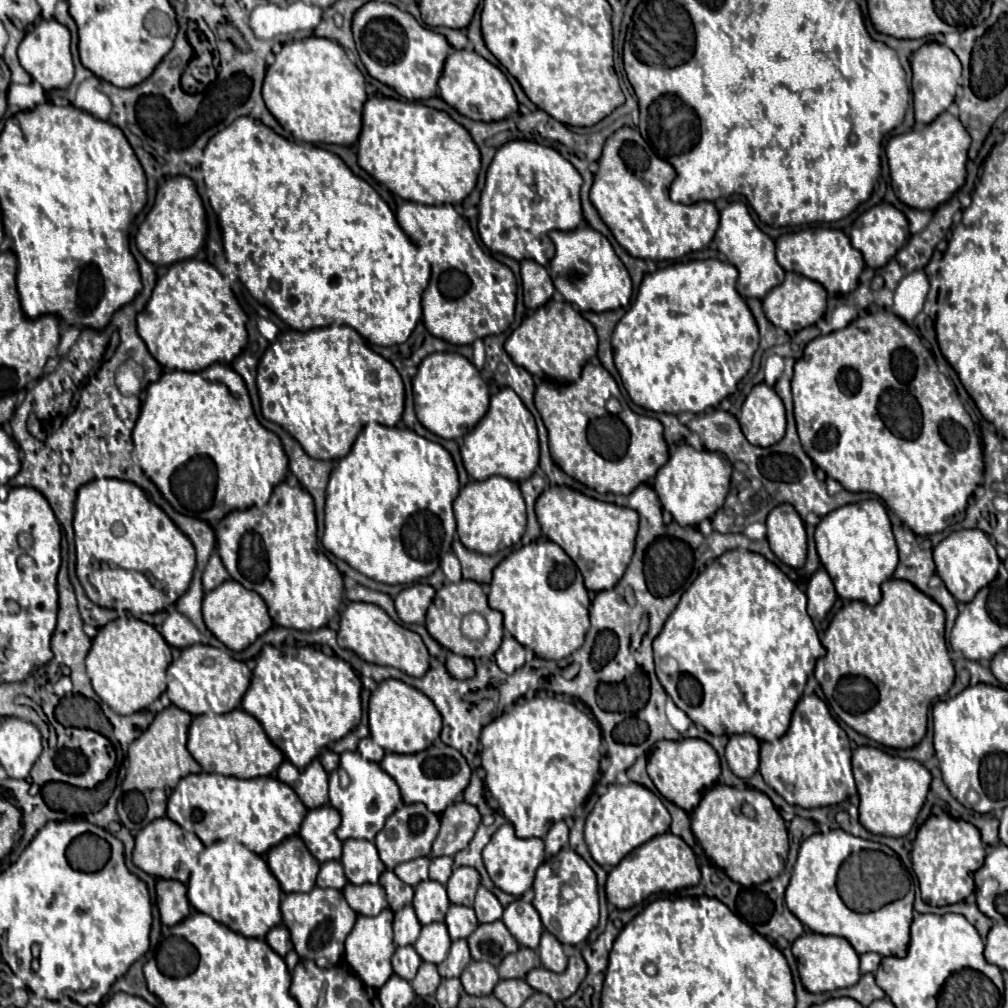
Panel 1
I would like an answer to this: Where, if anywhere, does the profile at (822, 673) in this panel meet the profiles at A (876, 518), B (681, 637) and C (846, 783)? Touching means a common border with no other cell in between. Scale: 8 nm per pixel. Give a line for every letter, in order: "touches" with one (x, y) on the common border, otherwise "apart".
A: touches (868, 603)
B: touches (821, 656)
C: touches (829, 708)

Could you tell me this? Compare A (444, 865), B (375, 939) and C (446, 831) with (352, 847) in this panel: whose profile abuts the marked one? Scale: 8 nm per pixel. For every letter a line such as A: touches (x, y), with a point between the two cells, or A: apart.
A: apart
B: apart
C: apart

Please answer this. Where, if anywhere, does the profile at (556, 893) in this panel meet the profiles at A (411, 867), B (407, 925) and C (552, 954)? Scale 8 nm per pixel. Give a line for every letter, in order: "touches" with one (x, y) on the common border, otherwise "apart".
A: apart
B: apart
C: touches (555, 937)

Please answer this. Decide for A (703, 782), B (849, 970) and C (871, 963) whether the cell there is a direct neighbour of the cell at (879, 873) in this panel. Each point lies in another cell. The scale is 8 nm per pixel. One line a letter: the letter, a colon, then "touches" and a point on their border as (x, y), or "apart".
A: apart
B: touches (835, 935)
C: touches (872, 951)

